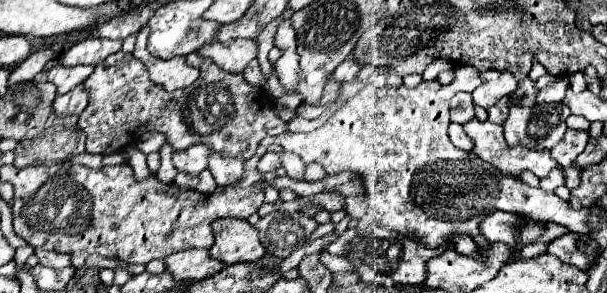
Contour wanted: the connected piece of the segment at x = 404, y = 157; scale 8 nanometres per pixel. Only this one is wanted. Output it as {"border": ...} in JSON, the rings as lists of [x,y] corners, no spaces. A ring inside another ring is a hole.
{"border":[[[459,64],[455,66],[455,80],[449,86],[441,86],[439,82],[425,82],[425,80],[415,88],[365,86],[339,112],[335,112],[321,128],[311,130],[307,134],[283,132],[279,136],[265,136],[261,140],[261,146],[269,146],[277,142],[287,152],[299,154],[305,164],[319,162],[327,170],[327,174],[337,174],[343,170],[359,172],[363,176],[367,202],[369,202],[365,216],[357,224],[359,234],[363,234],[369,224],[377,224],[385,230],[417,240],[423,246],[435,248],[435,246],[443,246],[443,242],[449,242],[451,234],[477,236],[479,220],[483,220],[487,214],[495,210],[533,216],[539,222],[555,222],[569,228],[571,232],[587,234],[587,226],[583,226],[583,218],[587,218],[587,208],[571,210],[571,206],[565,200],[561,200],[557,194],[531,188],[521,180],[507,176],[501,170],[495,170],[495,166],[483,162],[481,158],[475,158],[473,152],[463,152],[451,144],[447,136],[447,126],[451,122],[449,100],[457,92],[473,92],[475,86],[479,86],[479,82],[481,82],[481,76],[477,68],[469,64]]]}

